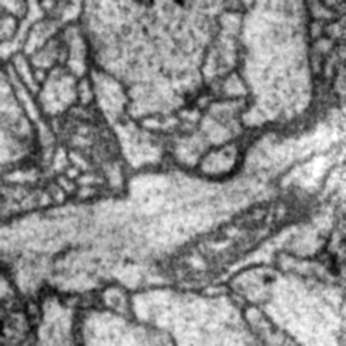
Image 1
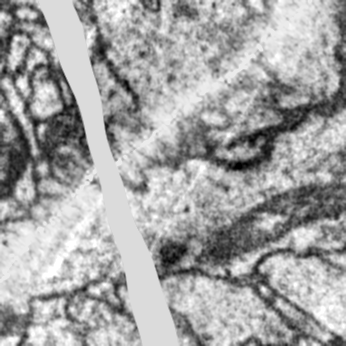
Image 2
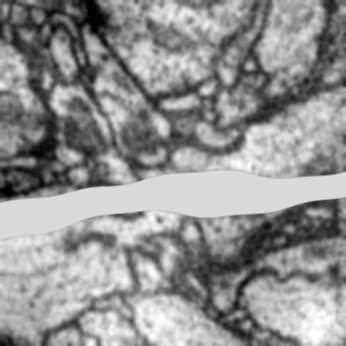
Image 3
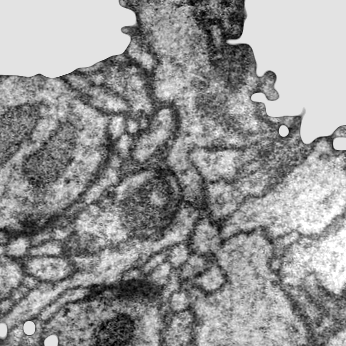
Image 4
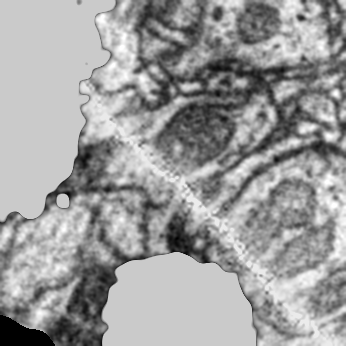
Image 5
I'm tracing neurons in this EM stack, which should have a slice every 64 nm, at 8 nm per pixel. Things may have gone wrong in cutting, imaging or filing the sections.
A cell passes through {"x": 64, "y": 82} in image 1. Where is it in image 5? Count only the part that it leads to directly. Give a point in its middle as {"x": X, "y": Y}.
{"x": 315, "y": 106}

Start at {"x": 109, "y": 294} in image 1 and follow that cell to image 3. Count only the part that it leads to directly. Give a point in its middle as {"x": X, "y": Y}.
{"x": 115, "y": 302}

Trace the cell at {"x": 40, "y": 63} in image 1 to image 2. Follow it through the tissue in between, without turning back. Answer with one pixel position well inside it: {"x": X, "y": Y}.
{"x": 36, "y": 58}

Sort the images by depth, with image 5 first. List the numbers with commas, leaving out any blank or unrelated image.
5, 4, 3, 2, 1

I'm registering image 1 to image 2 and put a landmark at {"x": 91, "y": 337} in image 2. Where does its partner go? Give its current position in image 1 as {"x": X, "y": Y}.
{"x": 100, "y": 340}

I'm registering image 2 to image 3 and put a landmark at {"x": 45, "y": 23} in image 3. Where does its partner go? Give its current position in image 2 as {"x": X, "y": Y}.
{"x": 26, "y": 55}

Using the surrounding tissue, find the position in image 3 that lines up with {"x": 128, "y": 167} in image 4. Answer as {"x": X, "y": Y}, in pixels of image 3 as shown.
{"x": 172, "y": 111}

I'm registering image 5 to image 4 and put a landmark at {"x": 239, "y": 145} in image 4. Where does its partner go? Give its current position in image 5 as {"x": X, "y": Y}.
{"x": 110, "y": 191}

